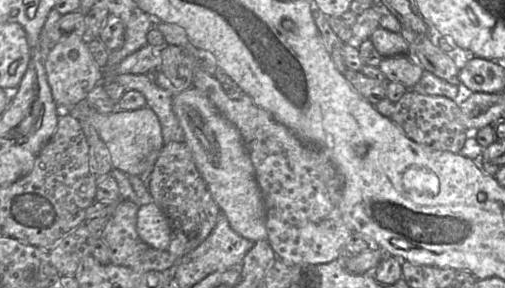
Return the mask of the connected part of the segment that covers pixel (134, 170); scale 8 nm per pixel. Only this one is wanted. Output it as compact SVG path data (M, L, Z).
M83 100L67 113L78 121L88 121L96 129L110 153L114 169L127 176L140 177L147 186L148 176L164 145L159 120L148 106L132 111L117 109L110 114L101 114Z

